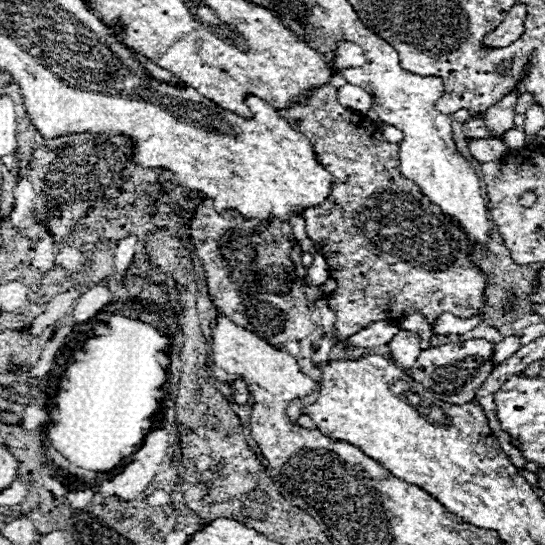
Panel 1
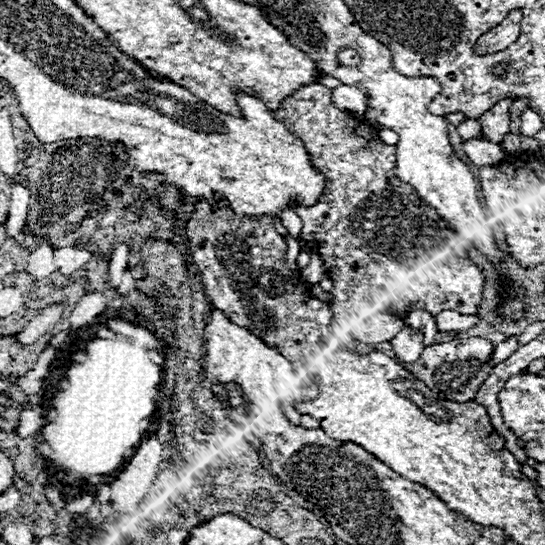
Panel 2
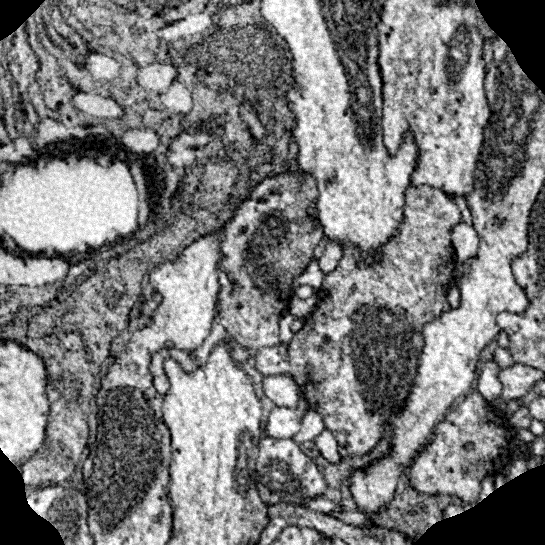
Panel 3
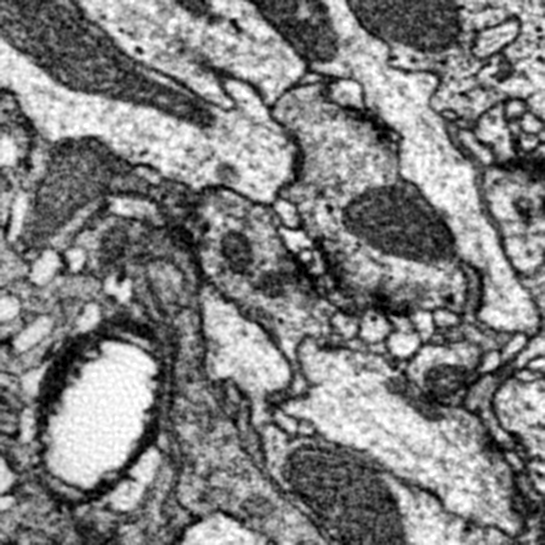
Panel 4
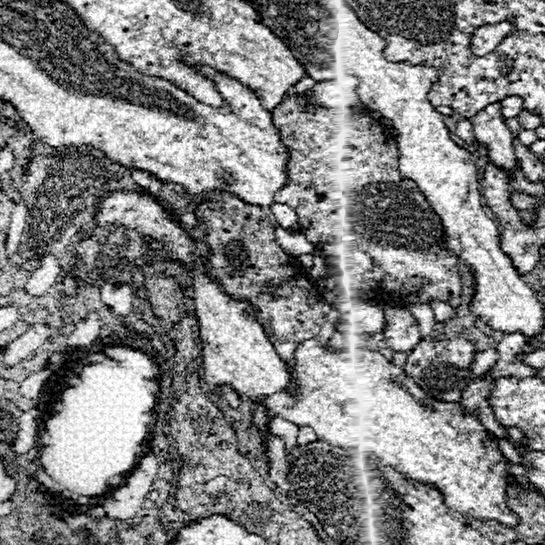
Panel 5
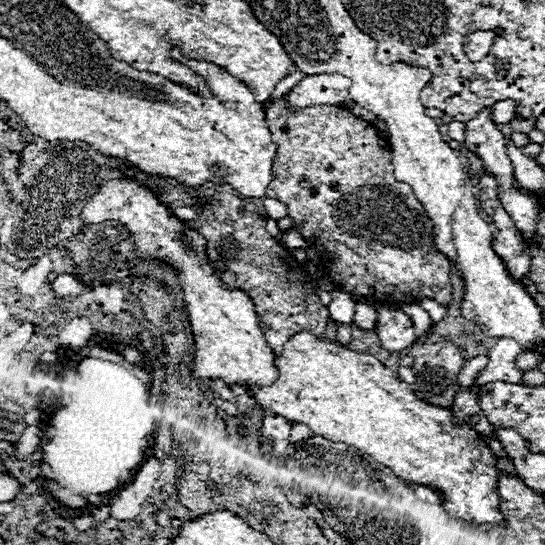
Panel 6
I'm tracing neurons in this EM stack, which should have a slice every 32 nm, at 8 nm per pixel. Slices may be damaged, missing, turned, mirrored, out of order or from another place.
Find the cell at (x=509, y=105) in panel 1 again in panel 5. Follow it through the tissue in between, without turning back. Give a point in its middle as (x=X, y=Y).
(x=489, y=128)

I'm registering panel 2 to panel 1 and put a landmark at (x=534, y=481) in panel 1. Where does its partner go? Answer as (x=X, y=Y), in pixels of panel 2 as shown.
(x=537, y=479)

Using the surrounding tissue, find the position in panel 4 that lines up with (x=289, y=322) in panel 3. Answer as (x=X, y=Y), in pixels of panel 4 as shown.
(x=323, y=285)

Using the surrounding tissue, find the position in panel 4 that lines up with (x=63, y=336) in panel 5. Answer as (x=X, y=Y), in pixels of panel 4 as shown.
(x=63, y=331)

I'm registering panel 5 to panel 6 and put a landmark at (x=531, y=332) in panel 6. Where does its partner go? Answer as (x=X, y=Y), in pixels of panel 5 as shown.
(x=537, y=329)

